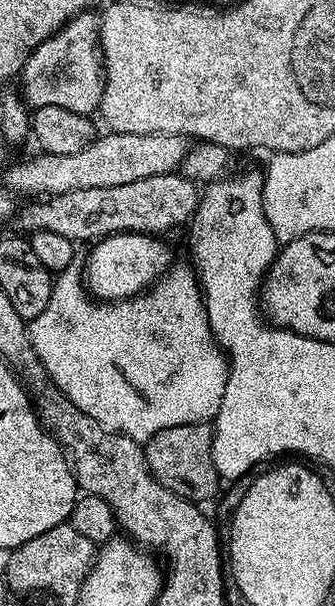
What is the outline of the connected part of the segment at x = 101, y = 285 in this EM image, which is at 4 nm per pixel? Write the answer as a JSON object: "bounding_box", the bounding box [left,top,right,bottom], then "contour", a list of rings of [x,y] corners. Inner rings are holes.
{"bounding_box":[84,232,170,302],"contour":[[[116,232],[113,236],[104,236],[93,245],[90,257],[84,260],[84,283],[93,299],[98,302],[124,300],[127,296],[141,294],[167,271],[166,260],[170,252],[153,235],[137,232]]]}

